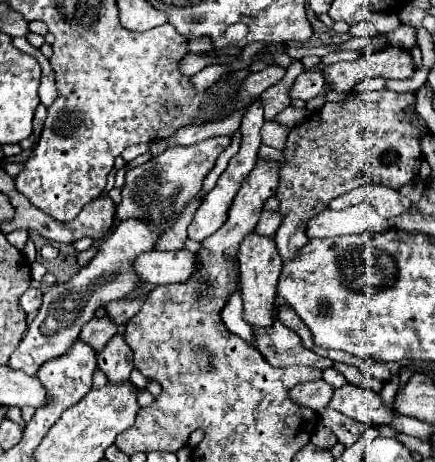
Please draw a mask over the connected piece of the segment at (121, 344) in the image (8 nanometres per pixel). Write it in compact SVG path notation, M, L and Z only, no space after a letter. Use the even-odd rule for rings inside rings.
M115 335L103 351L97 353L97 363L111 383L127 381L133 371L133 353L129 345L125 345L125 335Z

